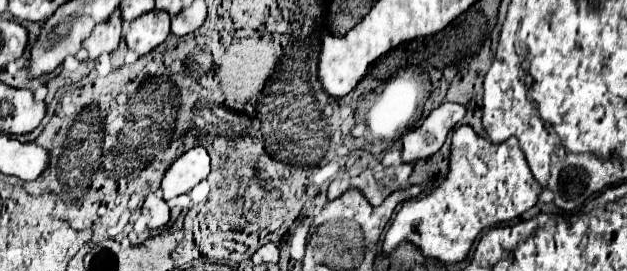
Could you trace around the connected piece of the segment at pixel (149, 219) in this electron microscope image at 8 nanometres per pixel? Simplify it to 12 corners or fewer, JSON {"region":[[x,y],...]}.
{"region":[[161,189],[149,193],[141,216],[149,229],[169,222],[169,206]]}

